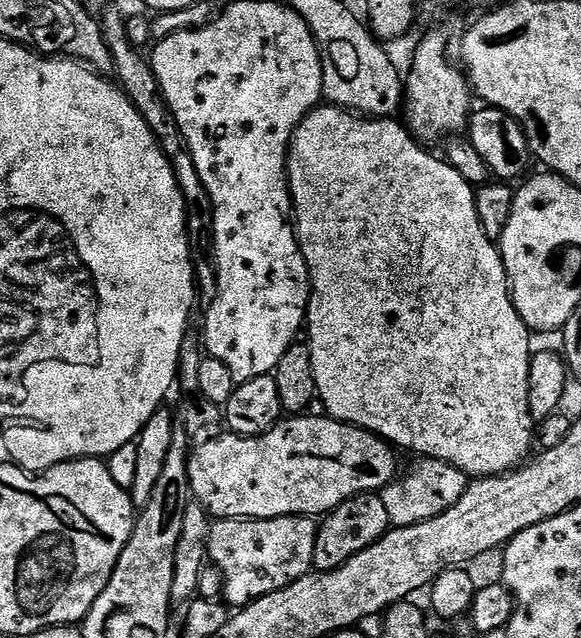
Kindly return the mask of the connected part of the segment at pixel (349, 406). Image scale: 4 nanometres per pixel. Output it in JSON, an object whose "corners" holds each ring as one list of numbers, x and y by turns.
{"corners":[[331,103,321,104,305,115,302,123,294,131,292,143,288,146,288,189,292,193,292,211,294,214,294,228,296,239,300,243,300,250,306,259,308,268,308,284,310,292,308,294,308,312,306,314,306,344,312,356,312,366,314,367,314,383,316,384,316,397,324,404,323,412,336,421,344,421,348,425,356,425,360,429,365,429,378,437,383,437,389,445,397,450,413,449,420,453,421,458,450,463,450,467,458,467,470,479,477,477,497,477,500,473,506,473,510,469,517,468,529,460,530,454,534,449,534,422,530,411,530,399,528,398,528,380,530,379,530,363,534,356,532,349,533,334,528,325,520,318,518,311,512,302,512,290,508,287,508,276,504,261,500,257,500,250,497,242,486,235,482,227,482,219,478,219,478,207,476,206,476,189,454,167,449,165,443,156,435,157,432,153,427,153,425,146,412,136,411,132,399,120,396,119,373,119,363,115,357,115,349,110,341,109]]}

